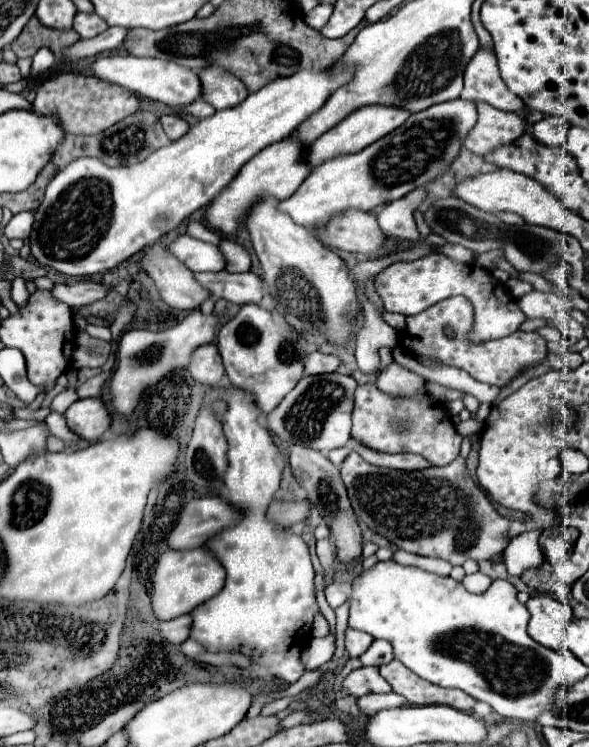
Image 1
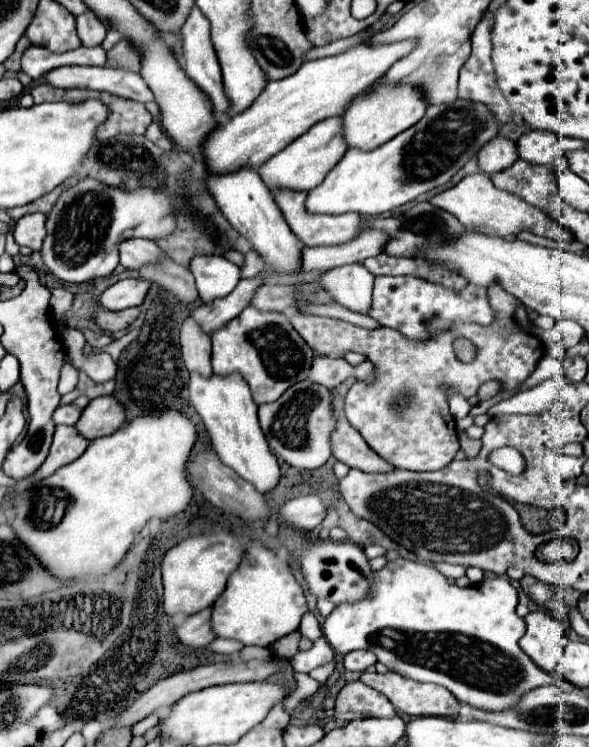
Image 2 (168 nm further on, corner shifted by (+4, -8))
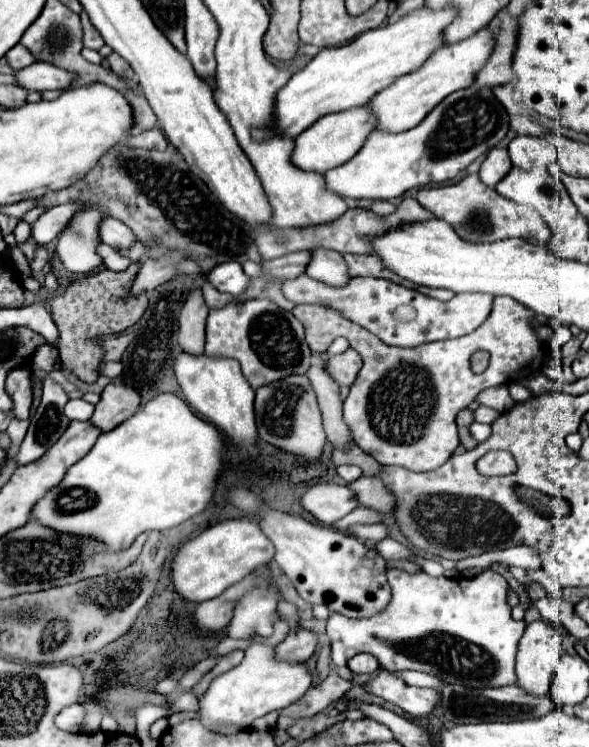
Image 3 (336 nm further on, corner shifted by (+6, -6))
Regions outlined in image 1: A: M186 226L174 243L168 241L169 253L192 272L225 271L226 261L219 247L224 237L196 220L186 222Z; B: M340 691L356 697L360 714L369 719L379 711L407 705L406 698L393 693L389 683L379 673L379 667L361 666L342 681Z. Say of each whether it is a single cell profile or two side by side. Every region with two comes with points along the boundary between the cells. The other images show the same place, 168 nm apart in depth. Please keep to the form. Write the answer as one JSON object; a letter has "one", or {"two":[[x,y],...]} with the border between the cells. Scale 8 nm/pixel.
{"A":{"two":[[183,232],[205,242],[218,245]]},"B":{"two":[[391,692],[372,692],[357,698]]}}

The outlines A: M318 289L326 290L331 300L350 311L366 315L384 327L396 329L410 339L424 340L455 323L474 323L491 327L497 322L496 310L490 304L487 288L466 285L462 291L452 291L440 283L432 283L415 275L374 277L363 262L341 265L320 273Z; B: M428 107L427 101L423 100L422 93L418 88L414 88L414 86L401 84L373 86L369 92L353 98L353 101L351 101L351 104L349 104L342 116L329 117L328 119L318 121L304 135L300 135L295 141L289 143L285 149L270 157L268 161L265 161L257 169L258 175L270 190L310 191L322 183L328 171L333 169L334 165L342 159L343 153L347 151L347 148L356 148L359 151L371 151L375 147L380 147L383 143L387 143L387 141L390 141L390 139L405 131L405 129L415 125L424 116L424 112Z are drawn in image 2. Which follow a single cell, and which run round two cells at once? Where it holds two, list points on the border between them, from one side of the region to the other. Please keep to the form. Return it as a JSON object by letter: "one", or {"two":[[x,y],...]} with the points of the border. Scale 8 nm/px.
{"A":{"two":[[376,277],[372,285],[371,305],[368,313]]},"B":{"two":[[341,116],[341,137],[347,147]]}}

